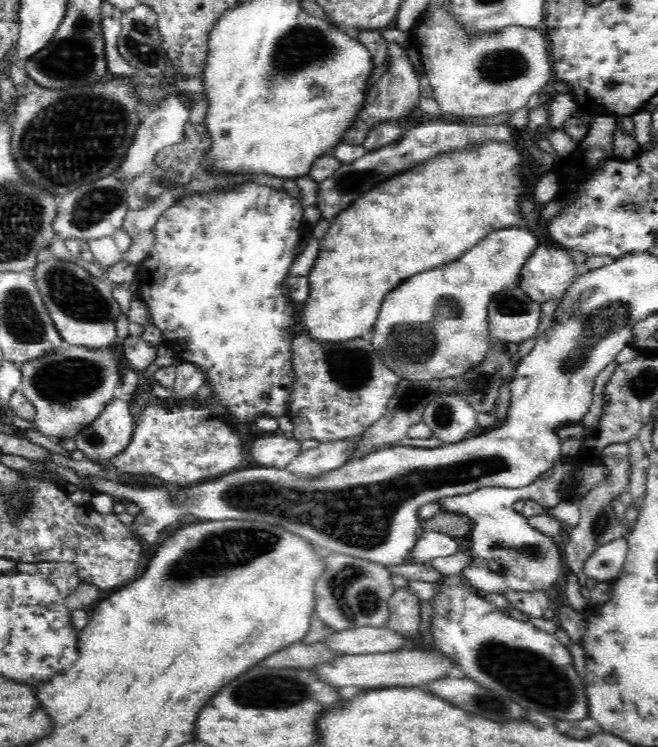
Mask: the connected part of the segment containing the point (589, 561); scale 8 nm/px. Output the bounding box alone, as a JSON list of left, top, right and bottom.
[582,537,628,582]

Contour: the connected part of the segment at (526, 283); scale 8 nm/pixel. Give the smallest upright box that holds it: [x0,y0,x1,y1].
[520,244,580,302]

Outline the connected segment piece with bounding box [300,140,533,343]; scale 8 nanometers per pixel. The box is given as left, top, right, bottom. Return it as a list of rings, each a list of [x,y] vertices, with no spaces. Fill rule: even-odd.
[[[488,141],[481,145],[476,145],[474,148],[460,150],[458,152],[450,152],[450,154],[440,154],[430,158],[430,162],[422,164],[422,166],[414,166],[410,170],[403,170],[398,173],[396,178],[390,178],[382,184],[378,184],[376,188],[372,188],[368,194],[360,196],[356,202],[350,205],[348,210],[338,213],[330,226],[330,230],[326,232],[324,240],[322,240],[322,248],[320,248],[320,256],[316,260],[316,266],[313,266],[308,274],[309,278],[309,295],[304,302],[304,308],[301,311],[300,324],[303,324],[303,332],[308,333],[312,339],[316,341],[330,341],[330,343],[346,342],[355,338],[360,338],[364,332],[373,330],[374,323],[377,321],[379,310],[383,298],[394,287],[397,287],[402,280],[410,278],[415,274],[426,272],[438,267],[445,267],[449,262],[458,260],[465,252],[472,250],[478,242],[482,242],[492,231],[510,228],[510,226],[524,226],[530,228],[533,220],[522,215],[520,211],[520,200],[523,200],[526,195],[526,174],[524,174],[524,166],[526,166],[526,158],[522,151],[512,141]]]

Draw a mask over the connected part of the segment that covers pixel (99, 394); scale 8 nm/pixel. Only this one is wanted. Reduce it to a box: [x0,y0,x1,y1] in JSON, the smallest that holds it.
[20,341,122,438]

